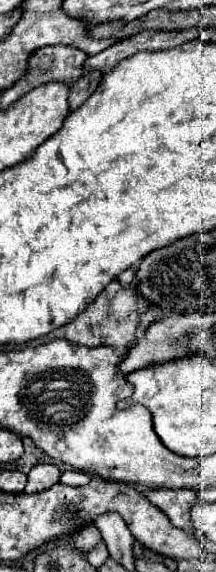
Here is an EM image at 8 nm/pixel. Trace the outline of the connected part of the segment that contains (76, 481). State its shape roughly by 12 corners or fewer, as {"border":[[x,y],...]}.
{"border":[[64,471],[60,483],[72,487],[86,485],[88,473]]}

